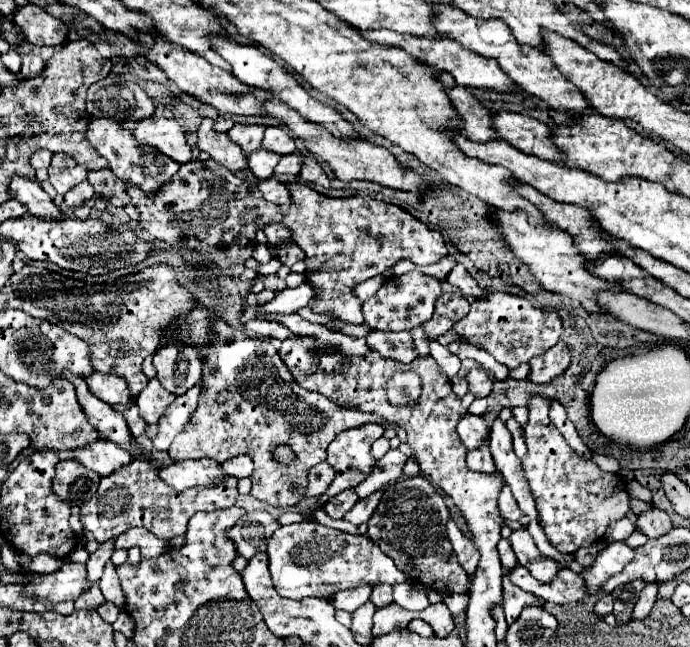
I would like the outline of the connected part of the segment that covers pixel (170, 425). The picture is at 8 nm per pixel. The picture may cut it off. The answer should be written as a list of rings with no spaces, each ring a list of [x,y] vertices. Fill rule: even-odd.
[[[200,385],[192,387],[192,391],[188,391],[188,395],[182,395],[180,399],[172,401],[172,405],[168,407],[168,411],[164,413],[164,417],[158,423],[158,435],[152,441],[154,449],[168,451],[172,439],[184,429],[184,425],[188,423],[192,411],[196,411],[198,393],[200,393]]]

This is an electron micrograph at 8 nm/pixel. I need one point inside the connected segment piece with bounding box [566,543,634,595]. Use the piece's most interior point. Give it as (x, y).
(612, 558)

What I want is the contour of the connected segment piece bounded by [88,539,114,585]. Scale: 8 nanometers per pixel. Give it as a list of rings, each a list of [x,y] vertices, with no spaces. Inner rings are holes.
[[[108,539],[104,541],[88,559],[88,581],[94,585],[100,581],[102,577],[102,571],[104,571],[104,565],[110,561],[112,557],[112,551],[114,551],[114,539]]]

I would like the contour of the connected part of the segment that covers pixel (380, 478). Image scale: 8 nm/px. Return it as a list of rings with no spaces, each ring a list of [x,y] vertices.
[[[390,449],[376,465],[376,471],[372,471],[372,475],[368,475],[368,479],[364,479],[364,483],[360,483],[358,487],[354,487],[354,491],[358,493],[360,499],[364,499],[366,495],[370,495],[372,491],[382,489],[384,485],[390,485],[394,481],[398,481],[398,477],[402,475],[402,467],[406,463],[406,455],[400,453],[398,449]]]

